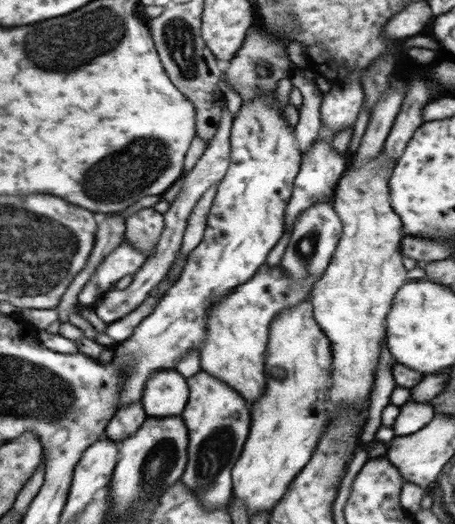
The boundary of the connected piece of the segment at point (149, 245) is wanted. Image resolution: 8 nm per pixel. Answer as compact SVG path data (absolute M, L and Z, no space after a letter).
M143 208L141 211L137 211L137 213L133 213L133 215L129 215L127 219L124 219L126 225L126 239L127 242L131 243L133 248L136 248L137 252L140 252L142 255L148 257L152 257L155 254L156 248L158 247L158 240L161 237L161 231L164 226L164 218L162 217L162 213L157 212L152 208Z

